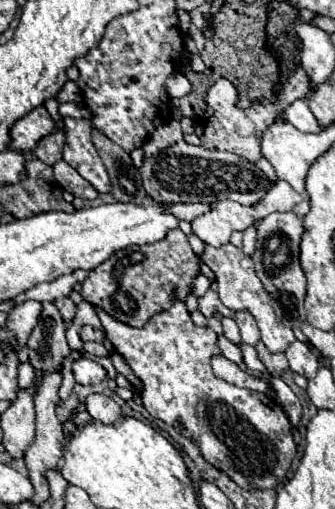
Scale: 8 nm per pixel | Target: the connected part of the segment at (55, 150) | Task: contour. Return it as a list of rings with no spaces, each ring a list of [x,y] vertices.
[[[46,101],[46,109],[50,111],[52,119],[56,121],[56,131],[42,137],[38,147],[34,149],[34,157],[40,159],[46,165],[54,165],[56,161],[62,159],[62,147],[64,147],[64,127],[62,127],[62,117],[58,115],[58,101]]]

